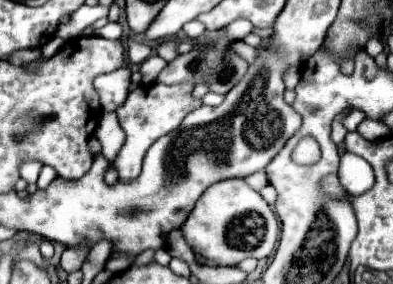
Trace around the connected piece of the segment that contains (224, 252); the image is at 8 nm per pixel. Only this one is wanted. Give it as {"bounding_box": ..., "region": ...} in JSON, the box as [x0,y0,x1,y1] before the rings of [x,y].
{"bounding_box":[182,179,278,265],"region":[[[224,179],[209,186],[182,225],[186,241],[208,265],[238,265],[246,257],[264,259],[274,253],[278,219],[272,207],[244,179]]]}

